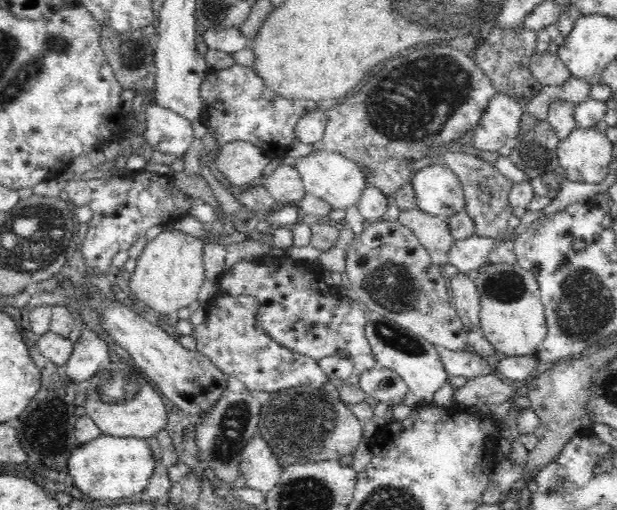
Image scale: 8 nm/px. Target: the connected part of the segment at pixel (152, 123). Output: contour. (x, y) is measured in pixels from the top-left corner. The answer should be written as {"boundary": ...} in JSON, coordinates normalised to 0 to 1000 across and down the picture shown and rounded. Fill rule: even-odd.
{"boundary":[[[254,204],[238,206],[230,222],[237,237],[238,280],[250,294],[295,306],[313,280],[316,259],[306,233]]]}

